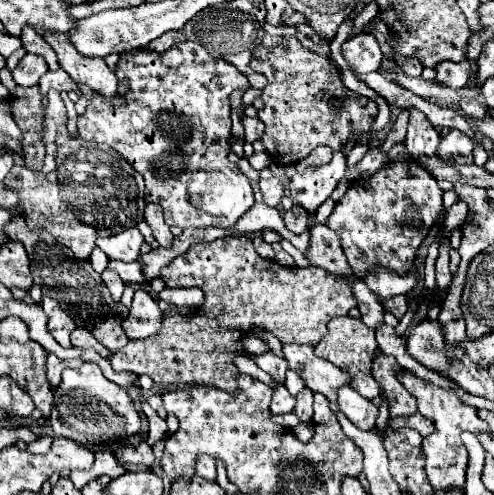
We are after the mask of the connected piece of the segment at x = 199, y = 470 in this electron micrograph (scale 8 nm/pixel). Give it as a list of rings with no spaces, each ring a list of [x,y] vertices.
[[[200,454],[200,458],[196,458],[196,474],[200,474],[202,478],[216,478],[214,458],[208,454]]]

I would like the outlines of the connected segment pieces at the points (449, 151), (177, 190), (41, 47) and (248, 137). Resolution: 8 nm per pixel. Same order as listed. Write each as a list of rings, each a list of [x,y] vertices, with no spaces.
[[[450,130],[450,134],[442,136],[440,142],[440,158],[454,162],[454,164],[472,164],[472,150],[474,142],[460,130]]]
[[[182,42],[182,44],[176,44],[174,48],[166,50],[164,54],[156,54],[148,48],[140,48],[140,50],[132,50],[132,52],[124,52],[120,54],[120,60],[116,64],[116,78],[120,82],[128,82],[130,88],[128,92],[124,94],[124,104],[110,104],[108,98],[104,98],[100,92],[94,92],[92,100],[88,102],[88,108],[84,112],[84,116],[78,116],[78,130],[80,130],[80,138],[82,140],[88,140],[88,142],[98,142],[98,144],[106,144],[110,148],[114,148],[122,158],[126,158],[126,162],[144,176],[146,180],[146,200],[152,200],[156,204],[162,206],[164,210],[164,218],[166,218],[166,224],[168,226],[180,226],[180,228],[206,228],[206,226],[232,226],[252,204],[254,204],[254,190],[250,186],[250,180],[238,170],[236,164],[228,162],[228,152],[230,152],[230,126],[232,126],[232,120],[230,120],[230,110],[232,110],[232,104],[230,104],[230,94],[234,90],[248,90],[250,88],[250,82],[246,78],[244,72],[240,72],[238,68],[234,68],[232,64],[228,64],[226,60],[222,58],[214,58],[212,54],[208,54],[206,48],[202,48],[198,42]]]
[[[32,26],[22,28],[22,36],[20,36],[20,38],[22,38],[22,44],[24,44],[24,48],[26,48],[28,52],[44,54],[44,58],[46,58],[50,70],[58,70],[58,68],[60,68],[58,62],[56,62],[56,54],[54,54],[52,46],[50,46],[50,44],[32,28]]]
[[[244,117],[242,119],[242,124],[244,127],[244,140],[250,144],[260,140],[264,133],[265,126],[258,117]]]

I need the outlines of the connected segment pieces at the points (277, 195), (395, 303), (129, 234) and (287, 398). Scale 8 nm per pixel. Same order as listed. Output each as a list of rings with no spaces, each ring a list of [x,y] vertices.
[[[270,178],[270,180],[260,180],[258,186],[260,186],[260,192],[262,192],[262,196],[264,196],[264,202],[266,202],[268,206],[276,208],[276,206],[280,204],[282,194],[284,194],[282,182],[280,182],[278,178]]]
[[[396,296],[396,298],[392,298],[392,300],[386,300],[386,302],[382,302],[382,306],[384,306],[386,312],[394,314],[398,320],[406,314],[406,308],[408,308],[406,296]]]
[[[138,228],[122,230],[108,238],[98,238],[96,246],[108,254],[110,260],[122,260],[122,262],[134,262],[140,256],[140,246],[144,242],[144,236]]]
[[[278,386],[272,394],[270,410],[272,410],[272,414],[286,414],[286,412],[294,410],[294,404],[296,404],[294,396],[290,396],[290,392],[284,386]]]

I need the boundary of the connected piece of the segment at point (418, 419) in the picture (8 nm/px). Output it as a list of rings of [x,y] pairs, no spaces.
[[[418,412],[412,414],[412,416],[400,416],[400,418],[394,418],[394,420],[390,420],[390,426],[392,426],[394,430],[400,428],[400,426],[408,426],[408,428],[418,430],[422,436],[428,436],[428,434],[430,434],[430,420],[424,418],[424,416],[420,416]]]

